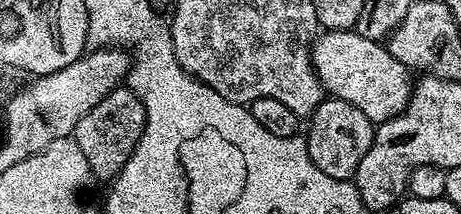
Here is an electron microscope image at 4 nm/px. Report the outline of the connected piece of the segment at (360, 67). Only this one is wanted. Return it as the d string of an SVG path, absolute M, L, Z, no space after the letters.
M350 29L341 31L323 31L316 37L311 51L311 62L315 64L315 73L319 82L323 84L324 90L330 96L341 99L345 103L353 103L357 111L365 111L370 121L376 123L388 121L406 109L413 88L413 73L405 67L405 63L397 63L393 55L389 55L386 44L365 39L365 35Z

